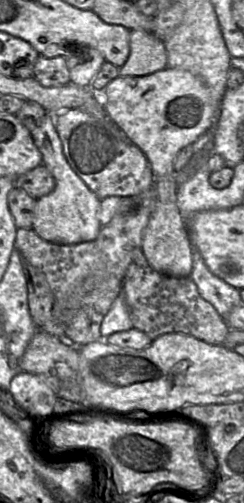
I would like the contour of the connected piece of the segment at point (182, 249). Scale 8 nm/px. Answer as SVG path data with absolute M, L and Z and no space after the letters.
M167 67L147 76L118 76L99 95L108 117L143 152L153 171L157 198L143 233L143 253L151 266L161 274L190 277L194 249L186 220L177 206L178 185L174 161L181 149L192 145L199 136L213 127L213 106L209 90L192 73Z

